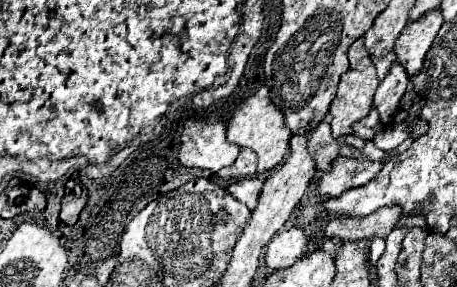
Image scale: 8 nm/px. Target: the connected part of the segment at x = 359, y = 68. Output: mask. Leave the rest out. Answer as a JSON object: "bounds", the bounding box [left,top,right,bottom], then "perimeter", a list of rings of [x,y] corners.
{"bounds":[329,38,379,138],"perimeter":[[[359,38],[351,48],[349,48],[349,70],[341,76],[341,82],[339,82],[339,88],[337,88],[337,94],[335,94],[335,100],[331,102],[331,110],[329,110],[329,116],[331,116],[331,128],[333,128],[333,136],[335,138],[341,138],[341,136],[347,136],[347,134],[353,134],[353,122],[359,122],[361,118],[365,118],[371,108],[373,108],[373,94],[379,86],[379,80],[377,80],[377,74],[375,74],[375,66],[369,58],[369,52],[363,44],[363,38]]]}

